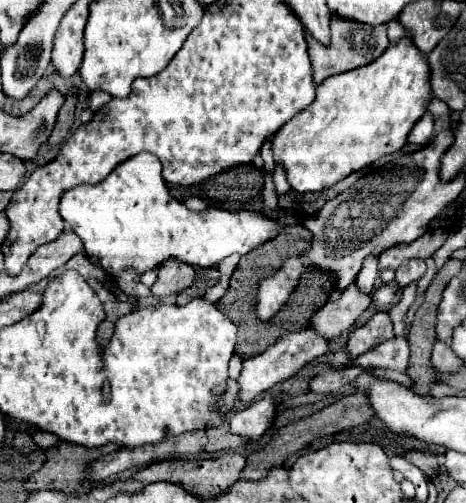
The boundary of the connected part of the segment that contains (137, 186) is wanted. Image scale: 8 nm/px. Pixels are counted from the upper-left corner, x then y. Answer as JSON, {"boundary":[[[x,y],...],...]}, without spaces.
{"boundary":[[[138,153],[124,163],[120,163],[102,183],[98,185],[80,185],[62,195],[60,201],[60,213],[64,221],[72,227],[72,231],[82,239],[84,251],[88,259],[96,261],[98,267],[110,271],[122,271],[122,269],[134,269],[138,273],[156,269],[160,263],[168,259],[184,261],[194,267],[218,267],[222,259],[226,259],[232,253],[246,255],[258,245],[266,243],[272,235],[280,233],[276,227],[276,221],[266,219],[260,213],[252,211],[240,211],[230,213],[224,209],[208,209],[204,213],[190,211],[184,203],[170,197],[164,179],[162,179],[162,165],[156,155],[152,153]]]}

